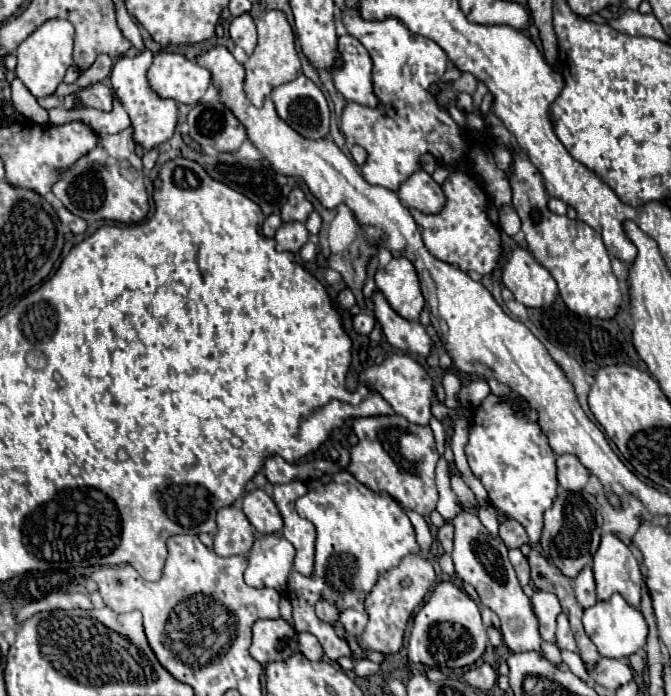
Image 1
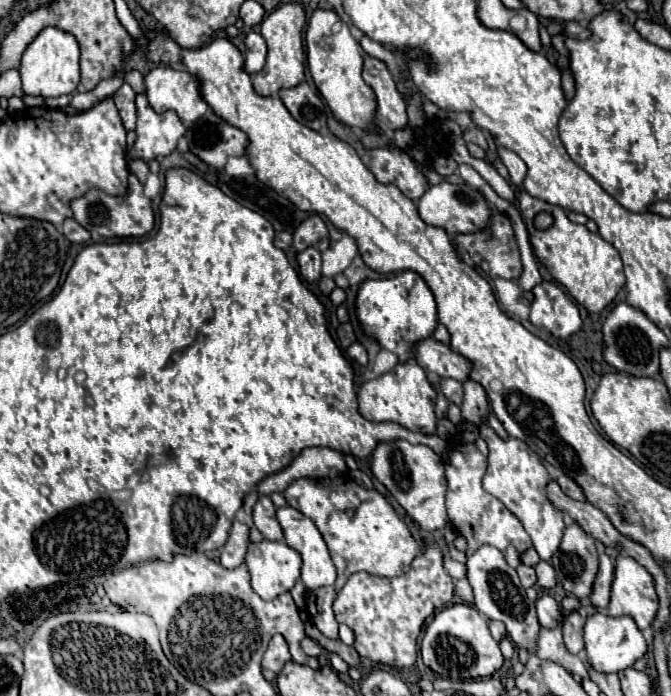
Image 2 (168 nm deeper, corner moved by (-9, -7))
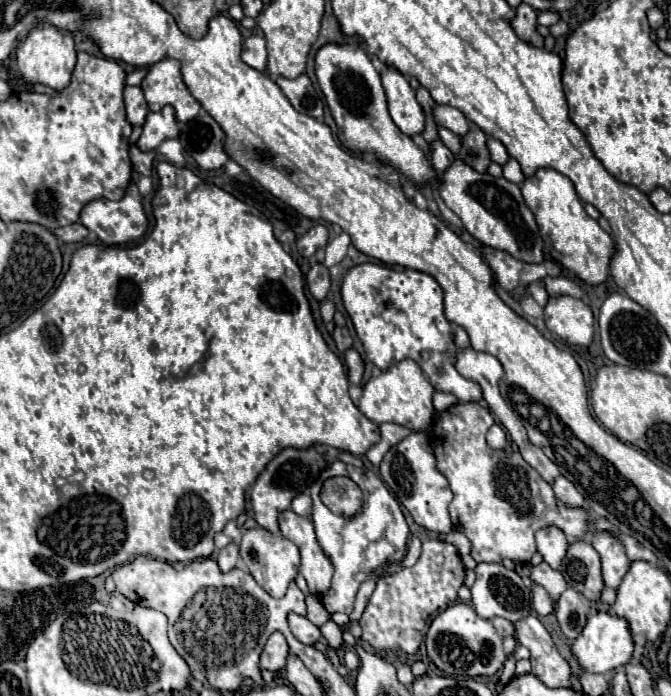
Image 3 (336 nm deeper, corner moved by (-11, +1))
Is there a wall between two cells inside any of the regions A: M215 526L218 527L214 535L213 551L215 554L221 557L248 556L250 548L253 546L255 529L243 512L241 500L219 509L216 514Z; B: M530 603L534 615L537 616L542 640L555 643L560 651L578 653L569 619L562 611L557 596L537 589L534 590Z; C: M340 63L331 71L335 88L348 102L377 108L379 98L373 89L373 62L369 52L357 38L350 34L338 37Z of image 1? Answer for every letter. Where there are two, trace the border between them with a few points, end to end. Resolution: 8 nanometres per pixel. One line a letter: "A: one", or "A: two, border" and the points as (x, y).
A: one
B: two, border (561, 610), (555, 618), (555, 642)
C: one

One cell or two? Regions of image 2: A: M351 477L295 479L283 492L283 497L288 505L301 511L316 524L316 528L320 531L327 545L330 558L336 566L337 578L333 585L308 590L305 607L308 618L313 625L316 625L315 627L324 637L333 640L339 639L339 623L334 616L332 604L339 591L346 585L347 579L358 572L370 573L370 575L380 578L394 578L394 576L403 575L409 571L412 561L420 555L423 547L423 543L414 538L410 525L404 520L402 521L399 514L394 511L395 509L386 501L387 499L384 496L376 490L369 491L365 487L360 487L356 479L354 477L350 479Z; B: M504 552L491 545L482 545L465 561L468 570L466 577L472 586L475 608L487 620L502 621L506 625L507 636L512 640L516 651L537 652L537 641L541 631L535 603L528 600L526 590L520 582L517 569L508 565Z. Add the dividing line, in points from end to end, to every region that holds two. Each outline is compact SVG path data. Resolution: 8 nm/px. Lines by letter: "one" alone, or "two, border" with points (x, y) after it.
A: one
B: one

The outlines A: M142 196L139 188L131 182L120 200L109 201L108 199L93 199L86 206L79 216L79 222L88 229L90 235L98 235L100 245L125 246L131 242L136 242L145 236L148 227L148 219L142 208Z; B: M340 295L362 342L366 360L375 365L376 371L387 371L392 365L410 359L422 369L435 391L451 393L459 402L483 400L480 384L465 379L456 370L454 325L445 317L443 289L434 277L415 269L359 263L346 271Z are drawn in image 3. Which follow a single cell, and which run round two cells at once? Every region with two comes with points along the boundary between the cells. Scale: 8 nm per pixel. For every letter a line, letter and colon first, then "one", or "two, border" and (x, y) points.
A: one
B: one

